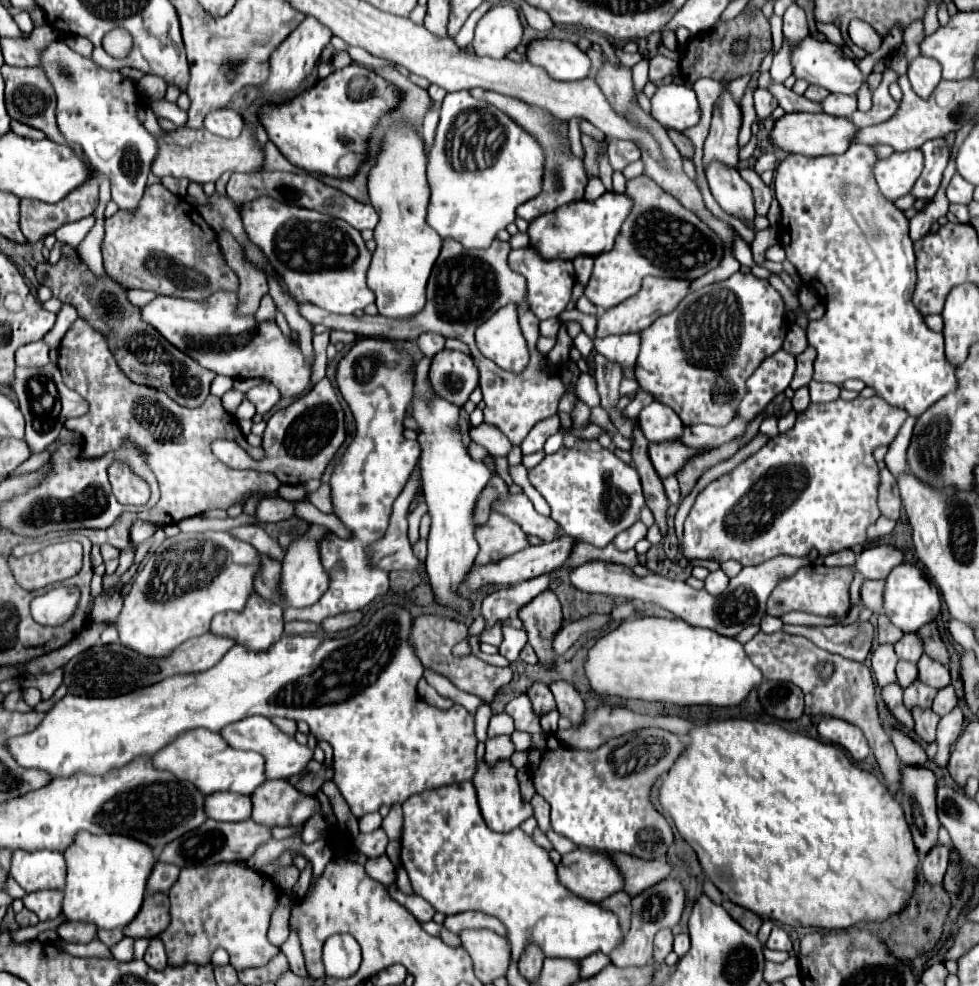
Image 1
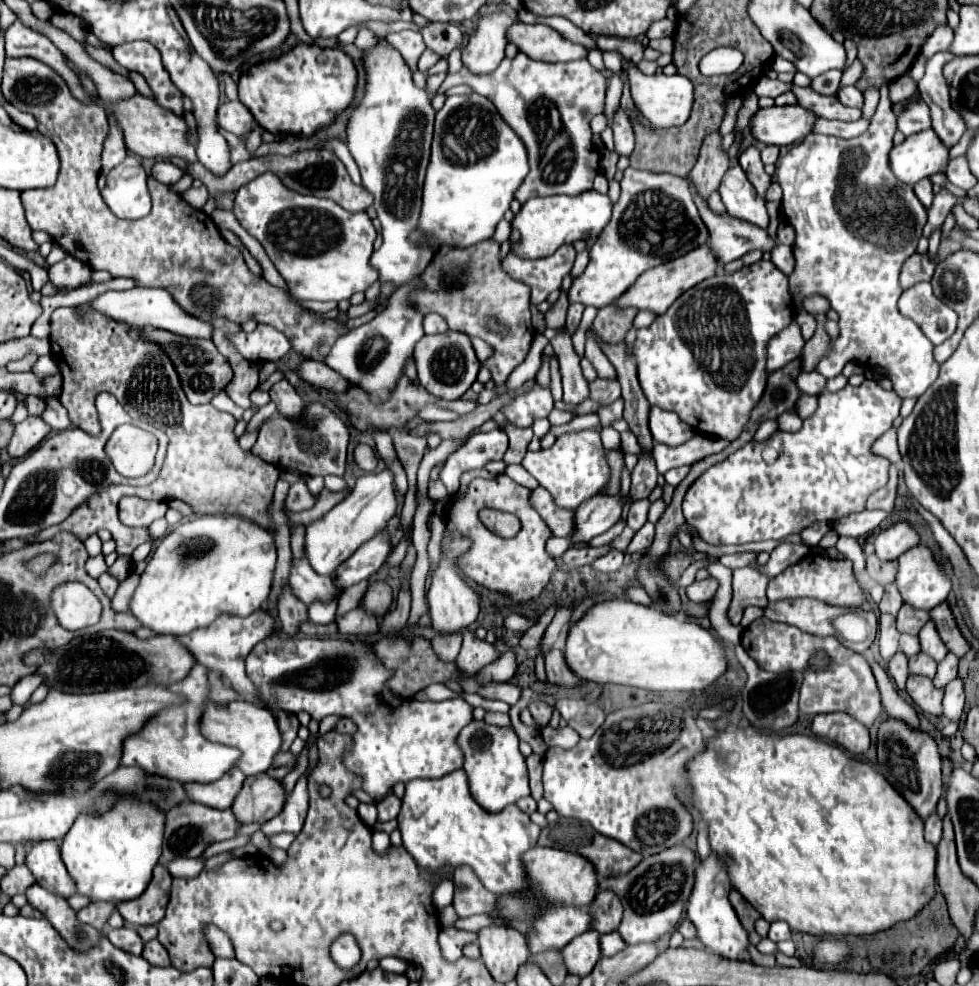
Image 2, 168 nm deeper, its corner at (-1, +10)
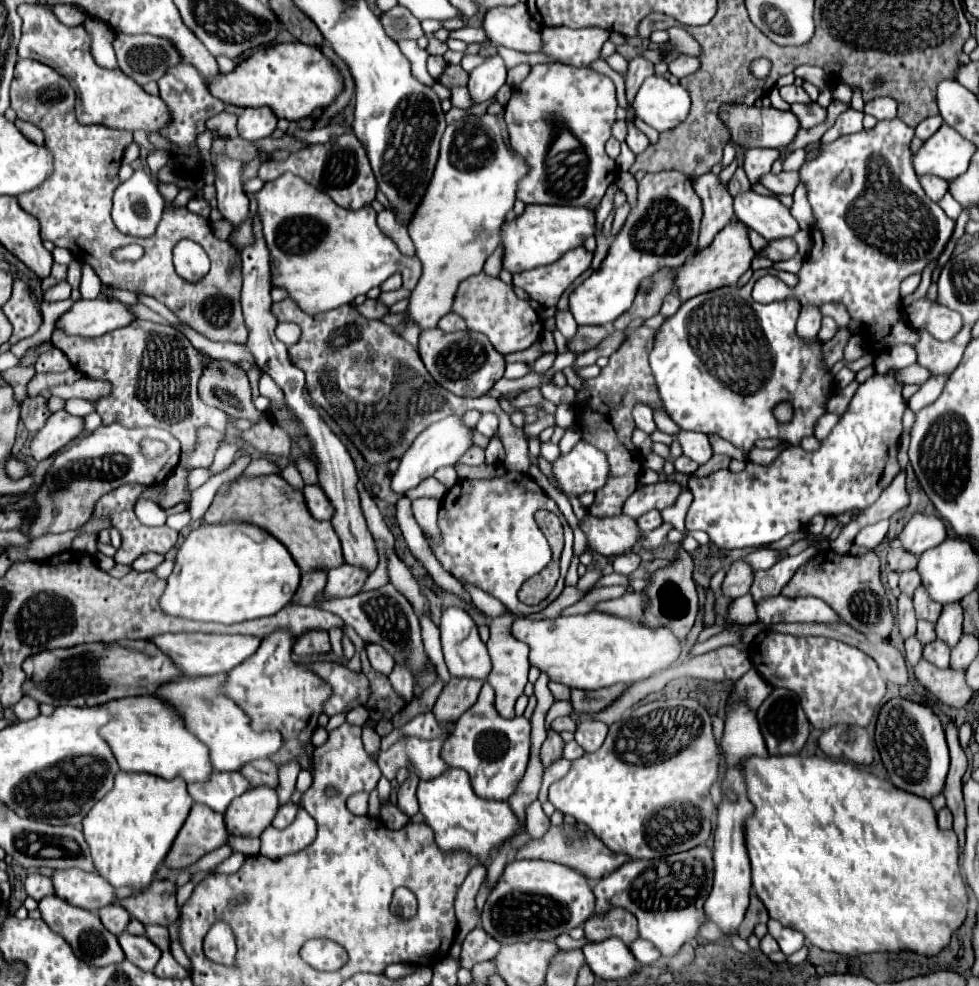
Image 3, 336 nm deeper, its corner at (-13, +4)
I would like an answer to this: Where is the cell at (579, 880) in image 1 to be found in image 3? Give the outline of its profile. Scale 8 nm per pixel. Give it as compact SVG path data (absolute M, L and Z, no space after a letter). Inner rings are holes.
M535 859L511 861L487 897L481 911L481 927L501 945L531 939L555 939L561 933L569 933L573 927L583 925L593 915L593 909L595 895L587 877L571 867Z

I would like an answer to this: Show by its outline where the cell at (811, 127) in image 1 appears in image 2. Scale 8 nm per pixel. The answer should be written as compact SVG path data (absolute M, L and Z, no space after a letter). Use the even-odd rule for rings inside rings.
M801 105L759 109L753 117L753 135L763 145L793 145L813 133L817 115Z

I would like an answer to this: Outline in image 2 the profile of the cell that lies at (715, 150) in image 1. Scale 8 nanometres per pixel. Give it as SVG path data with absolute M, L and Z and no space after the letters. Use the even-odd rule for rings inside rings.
M719 129L709 133L701 145L697 165L689 173L693 187L699 191L699 195L703 195L703 199L707 199L709 193L713 193L719 187L723 173L731 165L731 157L723 149L721 141L723 137Z

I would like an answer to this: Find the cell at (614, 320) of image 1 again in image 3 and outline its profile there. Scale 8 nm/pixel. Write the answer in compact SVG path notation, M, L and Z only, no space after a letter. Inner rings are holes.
M733 219L729 225L725 225L723 231L719 231L715 235L713 243L707 249L703 249L701 253L697 253L689 261L685 261L685 265L677 271L675 285L679 289L681 301L687 301L687 299L691 299L695 295L701 295L705 291L735 285L739 281L739 277L751 267L753 257L755 257L755 251L749 243L747 227L739 219Z

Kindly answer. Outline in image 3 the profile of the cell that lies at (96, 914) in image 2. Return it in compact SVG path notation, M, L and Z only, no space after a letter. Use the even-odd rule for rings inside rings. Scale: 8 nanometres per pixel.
M115 903L115 905L107 905L107 907L103 907L103 909L99 909L99 917L101 917L101 923L113 933L113 935L121 935L123 931L125 931L125 919L129 921L131 919L131 915L119 905L119 903Z

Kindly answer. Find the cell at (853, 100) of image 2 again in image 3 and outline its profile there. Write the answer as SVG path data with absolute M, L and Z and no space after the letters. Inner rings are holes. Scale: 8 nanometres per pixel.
M877 97L865 103L865 113L873 115L877 121L889 121L897 115L897 103L891 97Z

